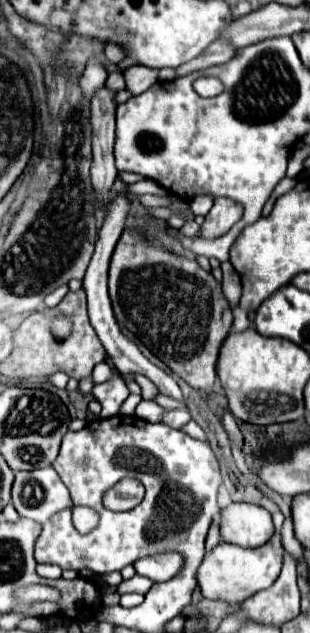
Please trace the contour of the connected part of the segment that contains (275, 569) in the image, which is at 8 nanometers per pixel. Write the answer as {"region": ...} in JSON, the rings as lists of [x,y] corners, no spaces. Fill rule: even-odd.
{"region":[[[275,532],[265,546],[253,548],[253,550],[241,548],[237,544],[221,542],[213,550],[205,552],[195,578],[201,588],[201,594],[207,600],[221,600],[227,604],[239,604],[239,602],[247,600],[249,596],[257,594],[259,590],[265,590],[267,586],[271,586],[275,582],[275,578],[279,576],[281,562],[283,562],[283,546],[281,546],[279,532]]]}

